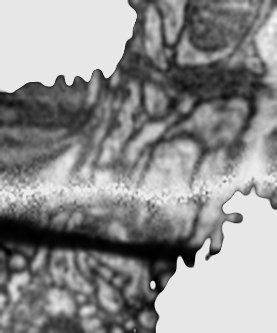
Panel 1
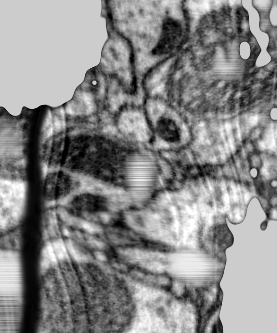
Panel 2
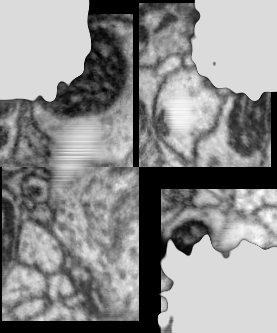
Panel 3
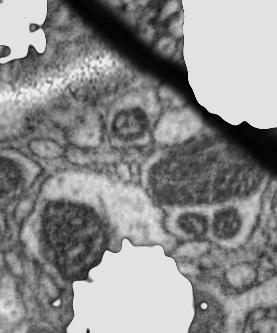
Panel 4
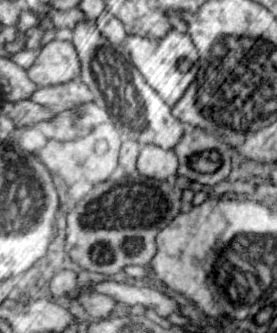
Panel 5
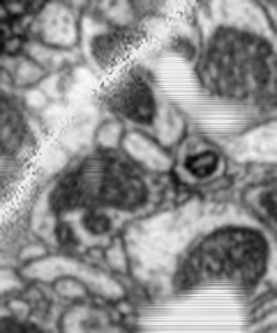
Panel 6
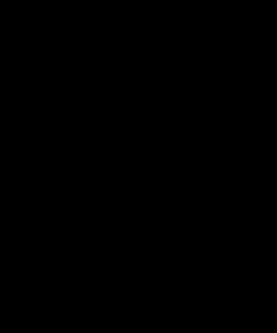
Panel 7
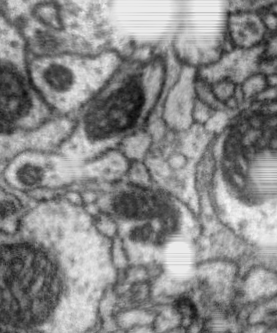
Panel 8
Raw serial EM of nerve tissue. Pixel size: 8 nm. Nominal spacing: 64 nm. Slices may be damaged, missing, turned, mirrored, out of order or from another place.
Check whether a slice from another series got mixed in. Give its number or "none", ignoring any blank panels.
1

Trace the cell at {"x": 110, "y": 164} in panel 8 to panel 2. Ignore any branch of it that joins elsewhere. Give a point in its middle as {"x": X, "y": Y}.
{"x": 132, "y": 125}

